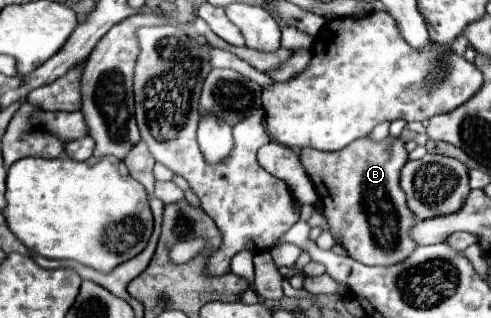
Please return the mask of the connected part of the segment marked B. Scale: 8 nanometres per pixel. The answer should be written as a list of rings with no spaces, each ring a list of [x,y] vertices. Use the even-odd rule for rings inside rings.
[[[361,137],[333,153],[305,147],[301,149],[301,163],[323,203],[329,231],[341,237],[349,257],[363,265],[393,265],[407,259],[413,247],[417,247],[409,239],[413,213],[399,185],[399,173],[407,163],[407,149],[401,137],[387,137],[383,141]]]

